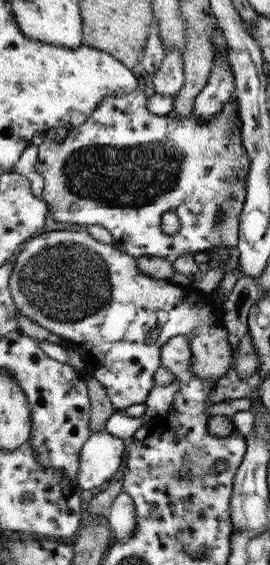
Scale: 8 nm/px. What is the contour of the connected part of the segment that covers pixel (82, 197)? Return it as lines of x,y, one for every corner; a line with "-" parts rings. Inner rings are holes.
140,89
133,90
132,93
128,93
128,91
112,93
110,97
106,97
106,101
100,103
100,107
96,107
96,111
94,111
84,125
69,130
63,142
47,139
39,146
35,168
43,177
43,199
49,205
49,212
53,213
53,219
63,224
70,223
71,225
75,225
74,228
79,229
101,225
101,227
111,233
116,248
120,248
122,252
126,252
134,257
157,256
164,257
172,262
175,258
180,258
182,255
197,257
205,250
210,250
214,247
237,246
239,243
240,213
244,210
244,205
248,199
248,179
249,171
252,169
252,160
244,148
240,130
242,123
238,113
238,101
236,97
232,96
228,103
224,105
224,109
220,113
216,113
214,117
210,117
208,121
197,121
194,115
186,115
186,117
178,117
178,115
171,113
167,115
155,115
148,110
147,103
148,99
-
168,212
175,212
180,217
181,228
179,228
179,234
173,236
165,234
163,215

